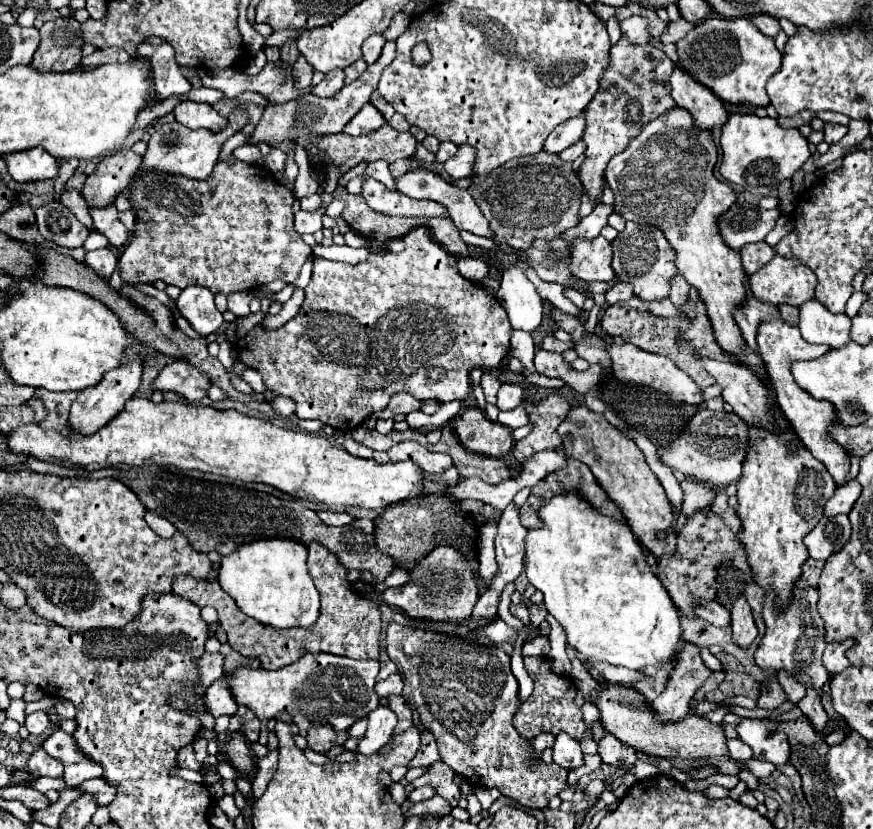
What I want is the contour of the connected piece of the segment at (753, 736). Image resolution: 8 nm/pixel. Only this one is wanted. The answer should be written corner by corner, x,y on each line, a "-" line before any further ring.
742,718
738,724
738,736
754,750
756,760
766,760
782,766
790,758
790,746
784,732
776,732
778,722

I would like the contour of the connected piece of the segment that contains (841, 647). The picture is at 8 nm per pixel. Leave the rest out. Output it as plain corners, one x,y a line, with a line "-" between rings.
826,644
826,650
824,650
824,666
828,668
830,674
836,674
836,672
842,672
844,668
850,666
848,658
846,658
846,650
850,648
850,644

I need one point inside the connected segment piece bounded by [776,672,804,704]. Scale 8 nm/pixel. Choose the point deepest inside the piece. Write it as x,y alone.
794,693

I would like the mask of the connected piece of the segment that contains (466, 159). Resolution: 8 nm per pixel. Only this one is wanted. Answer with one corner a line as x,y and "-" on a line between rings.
460,146
458,152
454,154
454,158
444,162
444,170
448,174
450,180
460,180
470,176
470,168
474,164
474,150
470,146

